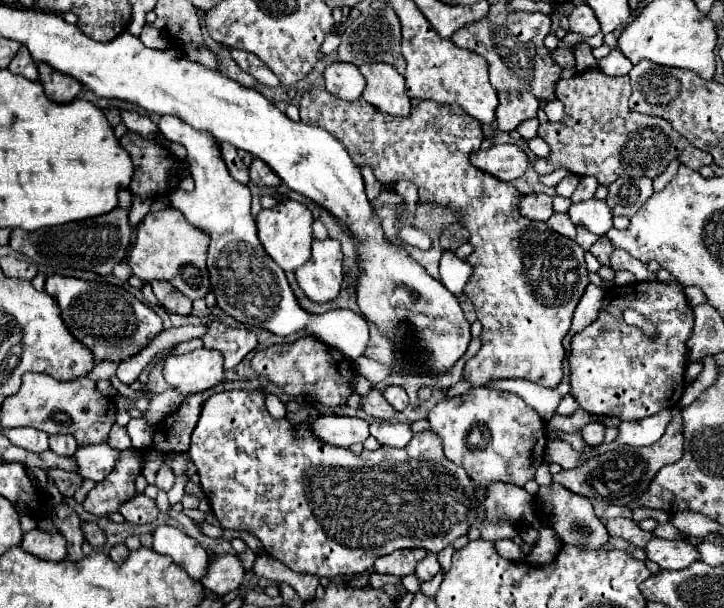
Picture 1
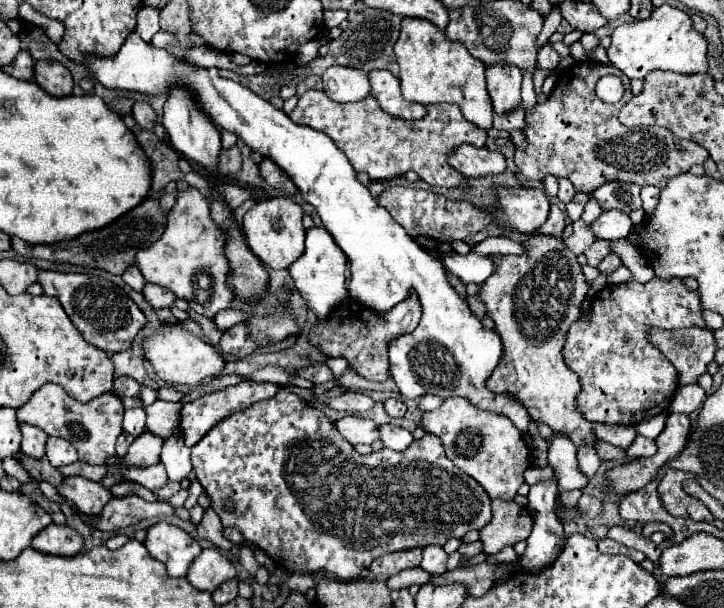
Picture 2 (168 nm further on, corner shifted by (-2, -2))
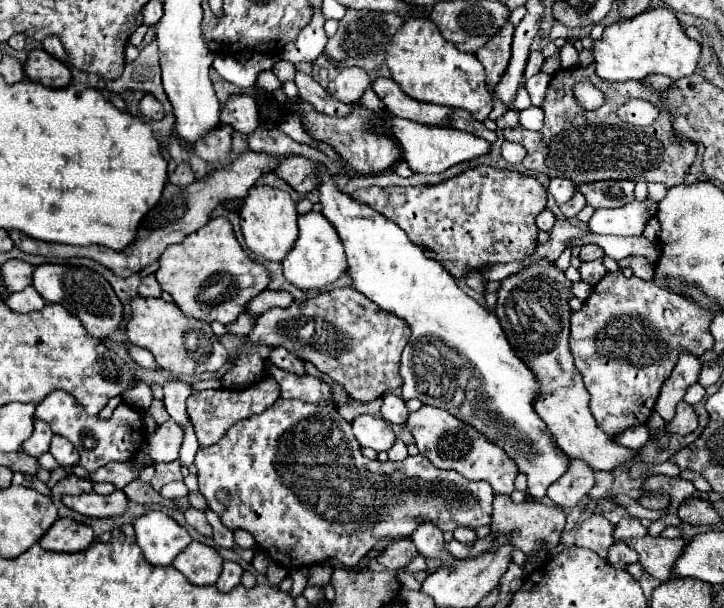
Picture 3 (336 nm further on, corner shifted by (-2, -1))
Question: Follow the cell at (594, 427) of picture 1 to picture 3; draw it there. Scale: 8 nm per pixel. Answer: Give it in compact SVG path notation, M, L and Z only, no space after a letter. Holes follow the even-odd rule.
M570 459L566 473L548 489L548 497L562 509L572 509L588 495L594 485L592 469L578 459Z

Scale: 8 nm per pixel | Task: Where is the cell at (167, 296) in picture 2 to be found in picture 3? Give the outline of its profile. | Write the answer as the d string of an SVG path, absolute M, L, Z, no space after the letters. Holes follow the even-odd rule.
M148 275L148 277L144 277L142 279L142 283L140 283L140 295L142 297L162 297L162 287L158 285L158 281L156 281L156 277L154 275Z

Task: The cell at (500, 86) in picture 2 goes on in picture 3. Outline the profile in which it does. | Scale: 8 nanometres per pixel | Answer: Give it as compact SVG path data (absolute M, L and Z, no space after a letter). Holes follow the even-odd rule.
M508 21L504 25L504 29L498 35L494 35L476 55L486 69L486 85L490 91L494 91L498 87L500 79L504 77L504 73L508 69L512 33L514 33L514 25Z

